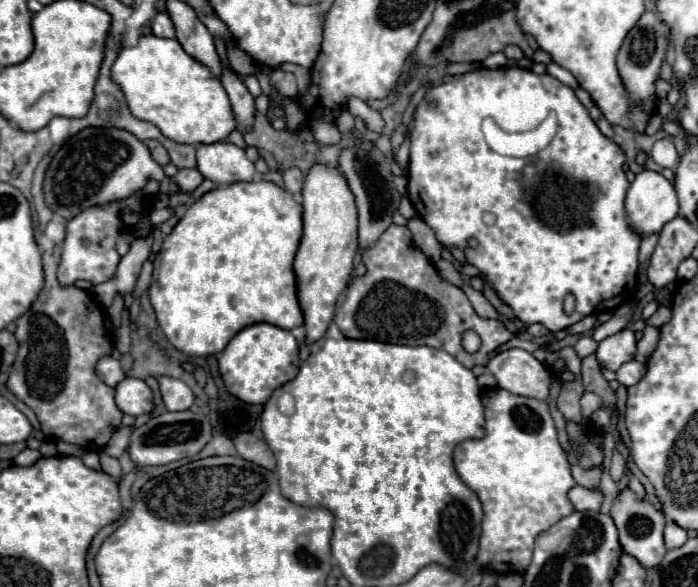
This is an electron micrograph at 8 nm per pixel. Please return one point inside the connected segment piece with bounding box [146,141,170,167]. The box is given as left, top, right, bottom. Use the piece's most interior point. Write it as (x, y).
(156, 148)

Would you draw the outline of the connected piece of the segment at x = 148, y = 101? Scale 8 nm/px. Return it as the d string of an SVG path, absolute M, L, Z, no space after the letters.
M140 37L138 45L120 51L112 65L112 79L122 87L132 115L154 123L164 137L176 143L218 143L236 129L236 117L224 85L206 65L190 57L176 39Z

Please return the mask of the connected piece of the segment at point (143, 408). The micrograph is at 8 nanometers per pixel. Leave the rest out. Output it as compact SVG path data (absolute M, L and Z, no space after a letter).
M126 377L116 387L116 405L122 413L128 415L142 415L152 411L152 391L142 379Z

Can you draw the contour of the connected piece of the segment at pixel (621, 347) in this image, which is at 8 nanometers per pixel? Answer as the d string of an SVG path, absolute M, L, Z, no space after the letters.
M622 329L620 333L600 341L598 351L596 351L596 359L602 367L606 367L610 371L618 371L624 363L634 359L634 353L636 353L634 331Z

